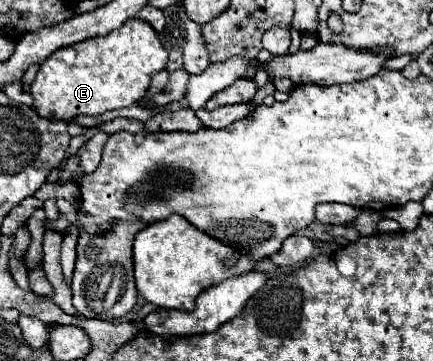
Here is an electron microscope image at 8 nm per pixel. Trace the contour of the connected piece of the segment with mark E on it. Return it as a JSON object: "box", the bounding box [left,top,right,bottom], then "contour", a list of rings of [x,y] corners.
{"box":[30,19,168,121],"contour":[[[128,19],[120,29],[104,35],[80,41],[76,45],[65,47],[50,55],[38,69],[34,83],[30,85],[30,93],[34,97],[34,109],[40,117],[46,119],[62,119],[68,121],[76,115],[102,115],[108,109],[130,107],[138,99],[144,97],[150,79],[154,73],[162,71],[168,61],[168,53],[162,47],[156,31],[140,19]]]}

